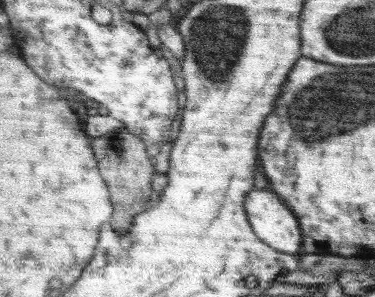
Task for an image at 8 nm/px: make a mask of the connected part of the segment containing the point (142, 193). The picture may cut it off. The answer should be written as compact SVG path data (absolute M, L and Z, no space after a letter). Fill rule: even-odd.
M125 128L106 133L92 141L92 149L96 149L96 157L100 157L100 167L104 167L100 173L104 173L104 181L108 181L108 189L112 189L112 201L116 201L116 215L122 215L122 217L112 217L110 221L112 229L128 231L128 227L134 224L135 216L148 209L146 199L152 193L150 181L154 177L155 165L150 163L144 144ZM120 199L126 199L126 201L120 201Z

